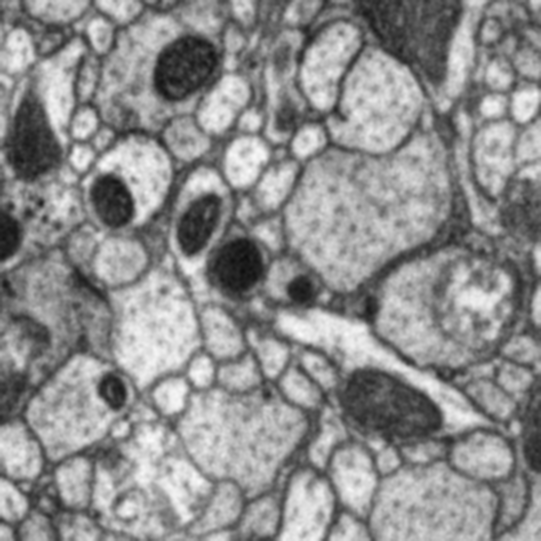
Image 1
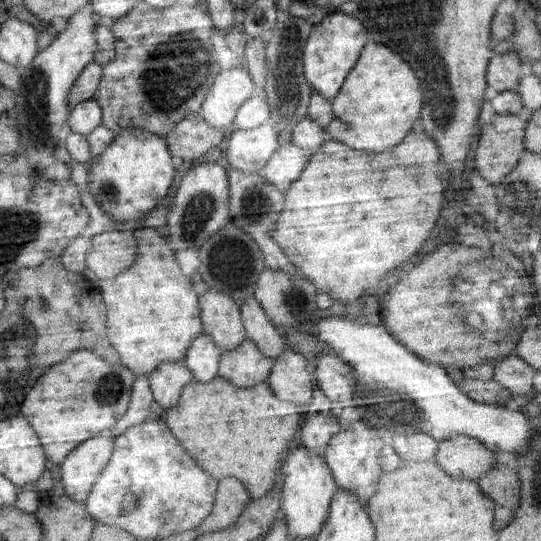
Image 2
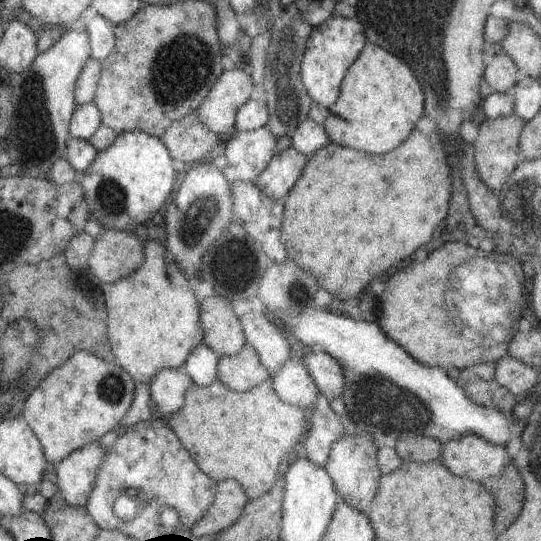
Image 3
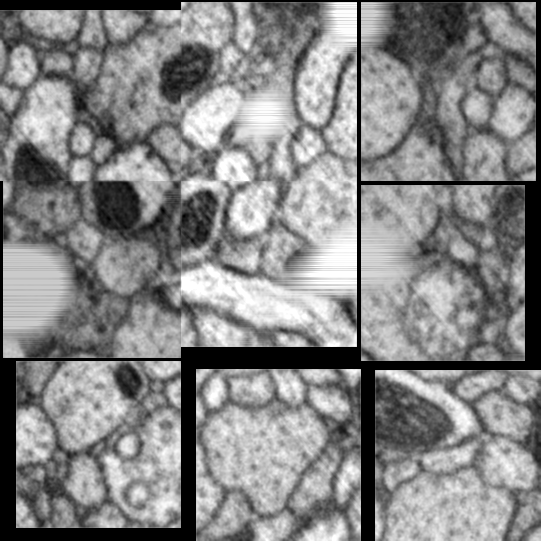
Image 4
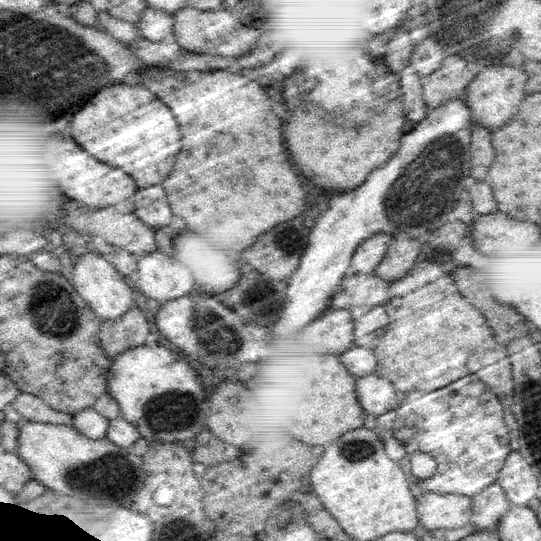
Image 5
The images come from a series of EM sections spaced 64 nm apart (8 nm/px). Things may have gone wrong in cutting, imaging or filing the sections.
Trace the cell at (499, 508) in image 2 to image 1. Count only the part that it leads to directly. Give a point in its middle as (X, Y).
(513, 494)

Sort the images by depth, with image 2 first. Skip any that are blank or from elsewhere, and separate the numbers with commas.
2, 3, 1, 5, 4

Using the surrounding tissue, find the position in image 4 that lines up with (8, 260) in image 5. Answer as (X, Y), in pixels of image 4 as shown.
(221, 14)

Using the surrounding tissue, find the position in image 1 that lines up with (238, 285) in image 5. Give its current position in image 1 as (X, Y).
(250, 242)

